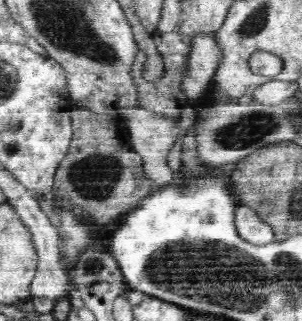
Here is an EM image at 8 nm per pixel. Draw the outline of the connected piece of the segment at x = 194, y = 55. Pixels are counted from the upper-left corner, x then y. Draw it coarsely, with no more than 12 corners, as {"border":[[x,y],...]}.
{"border":[[206,35],[194,38],[188,78],[190,101],[205,94],[221,57]]}

